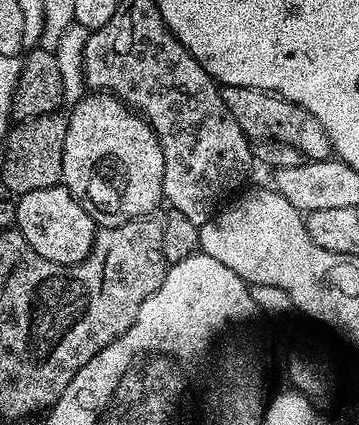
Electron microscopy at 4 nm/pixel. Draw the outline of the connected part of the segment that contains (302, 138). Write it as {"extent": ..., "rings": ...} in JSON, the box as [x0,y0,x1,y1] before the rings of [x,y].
{"extent":[220,86,333,162],"rings":[[[226,86],[221,89],[220,95],[230,116],[238,120],[238,128],[242,128],[242,132],[247,134],[249,139],[273,138],[282,144],[290,144],[298,148],[305,159],[313,162],[322,162],[333,157],[332,141],[326,128],[322,128],[322,124],[318,124],[318,120],[314,120],[314,116],[310,116],[306,108],[280,97],[279,94],[272,93],[271,90],[258,88]]]}

